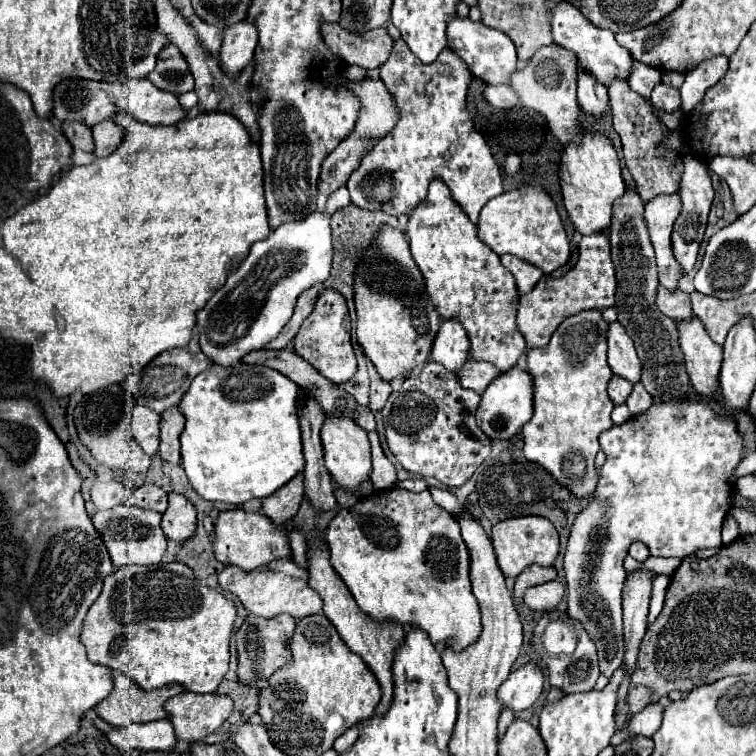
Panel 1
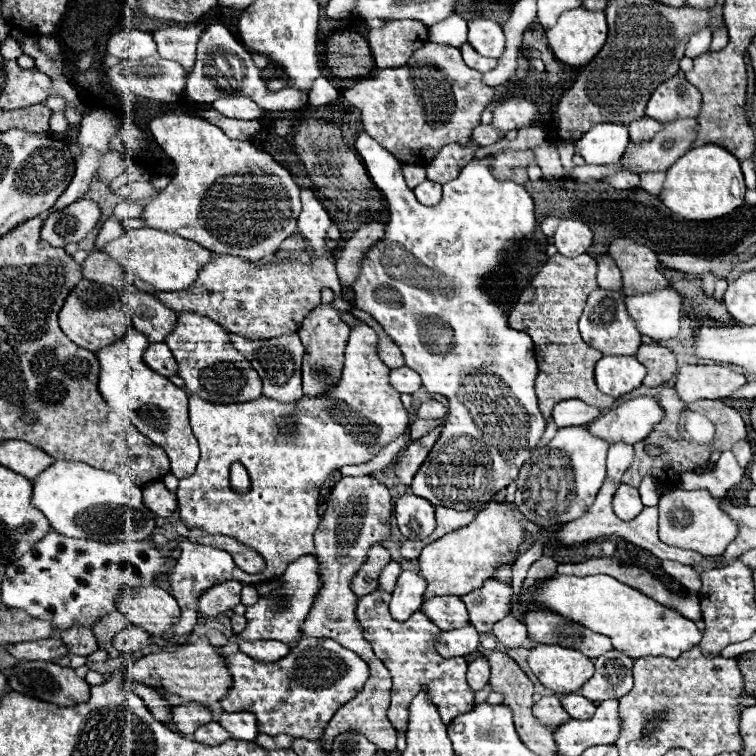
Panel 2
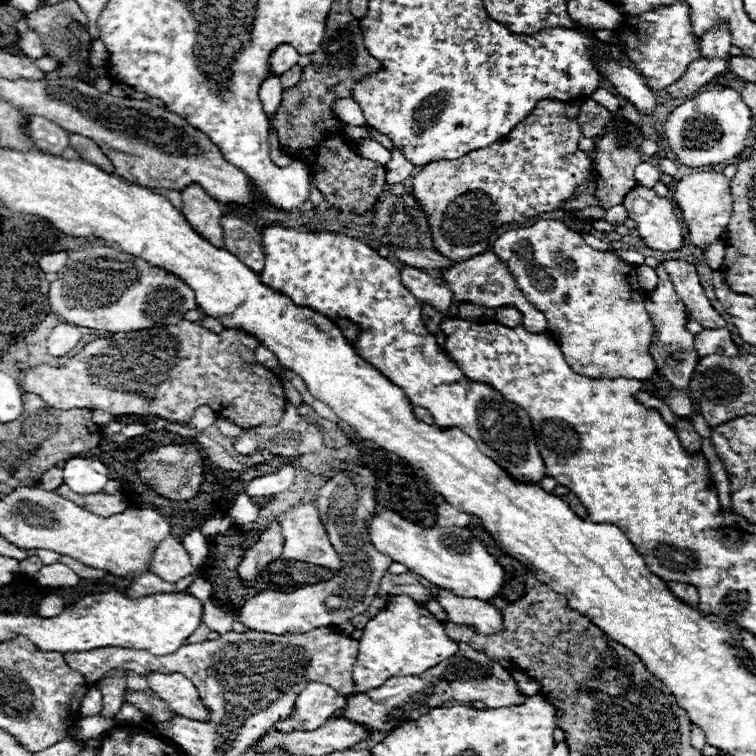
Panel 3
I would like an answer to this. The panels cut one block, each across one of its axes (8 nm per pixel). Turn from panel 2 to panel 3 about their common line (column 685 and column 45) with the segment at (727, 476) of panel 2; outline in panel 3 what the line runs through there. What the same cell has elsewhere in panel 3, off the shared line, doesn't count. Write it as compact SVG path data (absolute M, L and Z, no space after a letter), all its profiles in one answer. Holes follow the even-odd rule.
M55 466L54 468L50 468L48 471L42 474L42 480L40 480L40 488L44 490L56 490L56 488L62 484L62 469Z

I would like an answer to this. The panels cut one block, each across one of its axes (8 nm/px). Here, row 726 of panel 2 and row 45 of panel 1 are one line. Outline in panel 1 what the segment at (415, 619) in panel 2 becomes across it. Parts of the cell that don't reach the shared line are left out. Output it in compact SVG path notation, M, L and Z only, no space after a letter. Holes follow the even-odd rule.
M404 40L394 42L394 50L384 66L380 66L380 80L386 82L388 90L394 94L400 120L394 126L394 132L390 132L386 138L382 138L364 158L358 170L352 172L350 180L346 182L350 190L352 204L366 208L366 210L382 210L386 214L410 214L420 202L424 202L428 184L432 180L442 180L450 192L454 202L468 214L468 218L478 224L480 210L488 200L504 192L502 176L496 160L492 158L492 152L486 144L486 140L474 130L472 118L466 110L466 92L468 84L472 80L470 70L466 64L448 48L444 48L436 62L422 64L410 48L406 48Z

